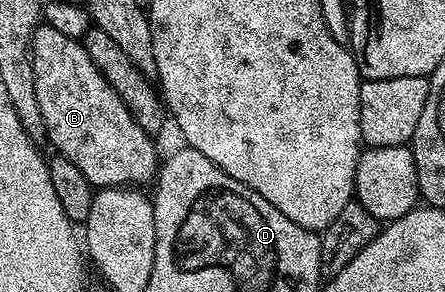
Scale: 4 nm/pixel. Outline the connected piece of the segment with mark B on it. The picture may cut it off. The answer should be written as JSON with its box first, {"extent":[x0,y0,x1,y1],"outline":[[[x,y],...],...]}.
{"extent":[30,26,160,189],"outline":[[[39,26],[30,40],[30,61],[46,138],[61,159],[72,162],[95,189],[146,186],[142,184],[155,179],[160,155],[150,141],[151,133],[138,125],[120,94],[96,70],[82,40],[64,38],[56,30]]]}

